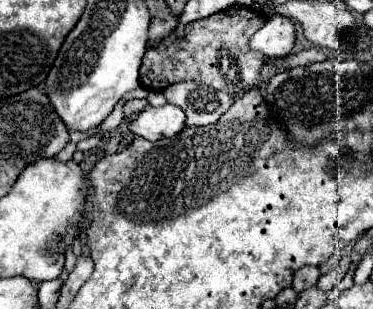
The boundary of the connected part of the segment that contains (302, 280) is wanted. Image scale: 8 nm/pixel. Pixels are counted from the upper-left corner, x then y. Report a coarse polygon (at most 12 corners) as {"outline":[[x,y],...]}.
{"outline":[[303,267],[293,275],[297,293],[315,287],[321,273],[317,267]]}

